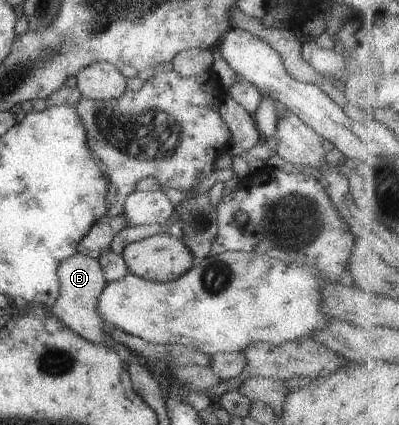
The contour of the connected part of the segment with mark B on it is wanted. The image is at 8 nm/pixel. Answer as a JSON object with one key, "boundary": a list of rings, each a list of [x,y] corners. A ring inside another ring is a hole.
{"boundary":[[[78,252],[61,260],[56,267],[56,276],[59,280],[58,297],[54,301],[49,312],[54,315],[67,329],[74,331],[78,336],[91,343],[112,348],[120,358],[128,359],[130,353],[126,347],[119,345],[117,341],[110,339],[101,329],[103,320],[95,309],[97,296],[100,294],[105,282],[101,266],[96,259],[84,256]]]}

